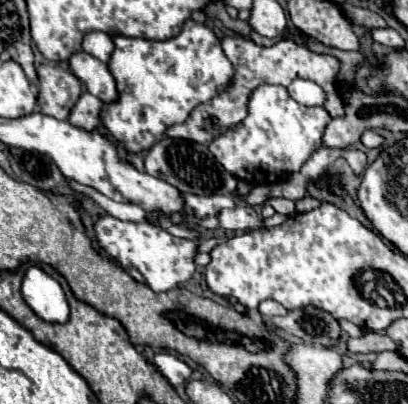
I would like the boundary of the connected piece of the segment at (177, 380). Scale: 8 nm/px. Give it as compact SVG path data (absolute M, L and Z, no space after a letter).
M160 352L152 358L152 366L172 384L172 386L178 386L178 384L184 384L192 370L186 362L182 362L180 358L172 356L172 354L166 354L166 352Z

